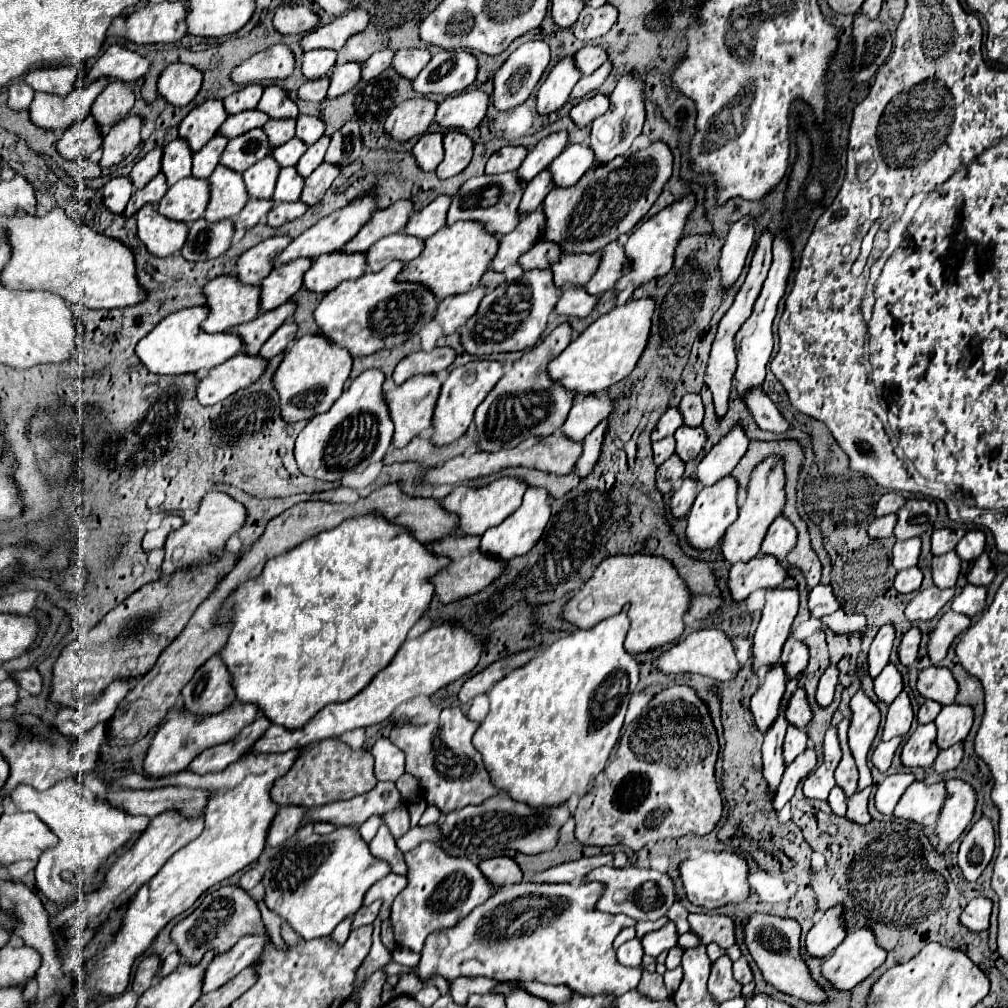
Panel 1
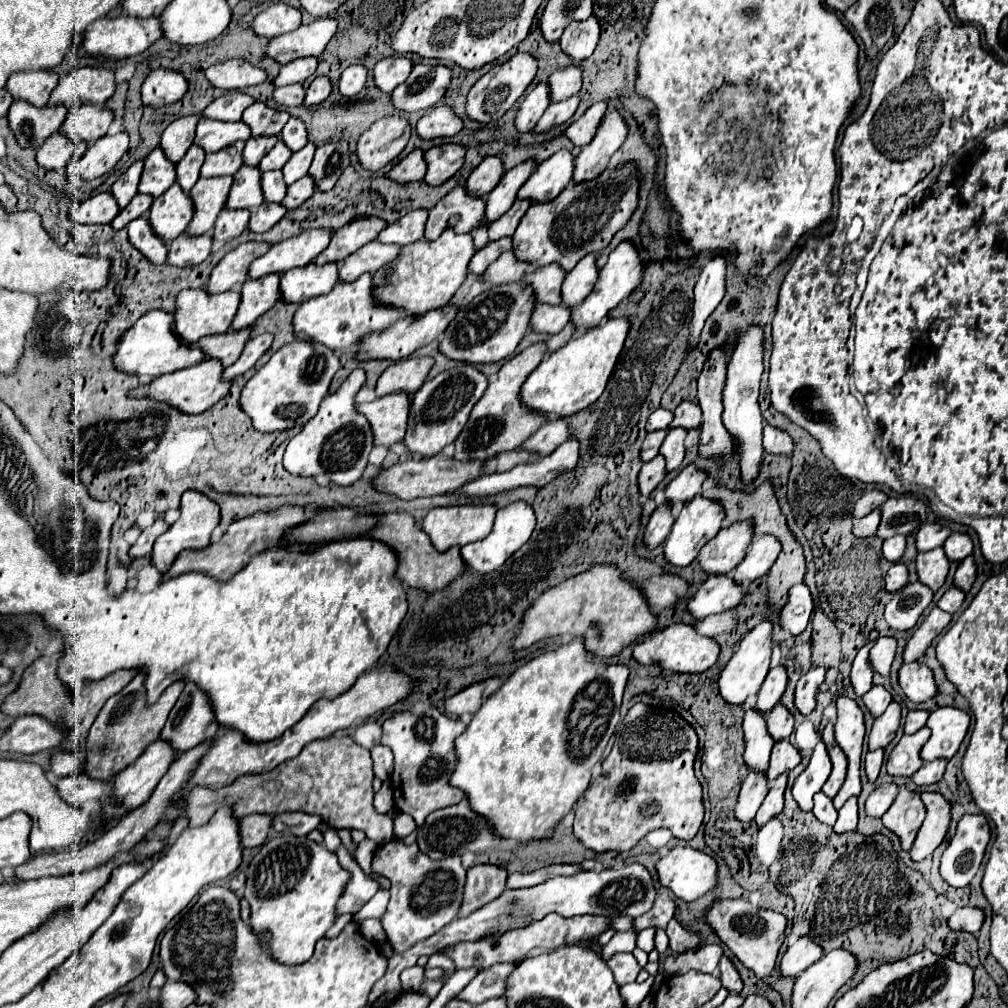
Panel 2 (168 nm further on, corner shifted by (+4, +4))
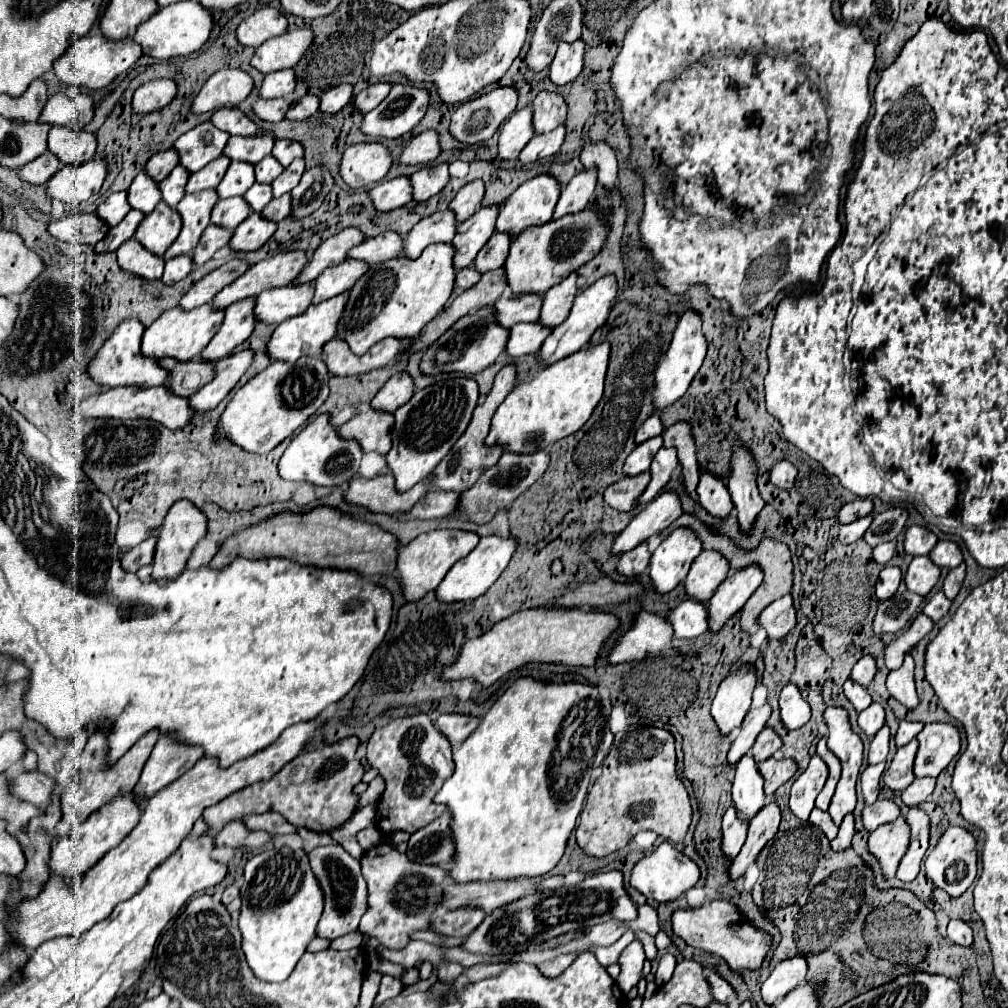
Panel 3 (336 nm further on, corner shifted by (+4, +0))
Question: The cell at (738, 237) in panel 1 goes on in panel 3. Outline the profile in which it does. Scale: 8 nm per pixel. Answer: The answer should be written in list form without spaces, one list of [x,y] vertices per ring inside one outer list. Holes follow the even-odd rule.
[[[691,310],[685,316],[681,316],[681,320],[679,320],[675,332],[673,332],[673,340],[669,342],[669,348],[665,352],[665,358],[657,366],[655,386],[653,386],[653,406],[655,406],[655,412],[671,406],[673,402],[677,402],[685,394],[685,390],[689,388],[693,376],[699,372],[699,368],[703,364],[705,352],[707,352],[707,342],[701,336],[701,316]]]

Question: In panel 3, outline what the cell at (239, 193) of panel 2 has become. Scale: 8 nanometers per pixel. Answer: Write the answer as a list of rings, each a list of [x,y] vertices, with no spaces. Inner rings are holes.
[[[241,196],[219,200],[211,212],[211,224],[235,230],[251,214],[249,204]]]

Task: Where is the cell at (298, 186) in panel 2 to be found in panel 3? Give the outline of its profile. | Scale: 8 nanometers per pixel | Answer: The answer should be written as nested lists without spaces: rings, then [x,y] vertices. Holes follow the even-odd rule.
[[[285,194],[283,198],[275,198],[271,204],[267,204],[267,208],[261,212],[261,216],[265,216],[267,220],[273,222],[281,222],[289,216],[291,212],[291,202],[289,202],[289,194]]]

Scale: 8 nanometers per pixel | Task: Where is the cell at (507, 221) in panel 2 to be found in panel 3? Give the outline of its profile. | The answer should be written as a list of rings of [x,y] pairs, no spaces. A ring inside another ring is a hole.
[[[493,234],[491,240],[483,246],[483,250],[477,254],[473,266],[481,274],[497,270],[503,266],[507,252],[509,252],[509,236],[507,234]]]

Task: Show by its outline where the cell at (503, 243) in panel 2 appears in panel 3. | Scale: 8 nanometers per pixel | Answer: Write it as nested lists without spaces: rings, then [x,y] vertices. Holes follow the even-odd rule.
[[[469,266],[469,268],[463,268],[463,270],[457,272],[457,276],[455,276],[455,286],[461,288],[461,290],[467,290],[467,288],[471,288],[479,278],[481,278],[481,274],[479,274],[473,266]]]

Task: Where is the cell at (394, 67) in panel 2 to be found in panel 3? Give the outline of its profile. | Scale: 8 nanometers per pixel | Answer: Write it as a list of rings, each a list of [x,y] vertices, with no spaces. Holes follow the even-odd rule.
[[[373,84],[373,86],[365,88],[365,90],[361,90],[359,94],[353,96],[355,110],[359,110],[363,114],[373,110],[389,94],[389,90],[391,90],[391,84]]]

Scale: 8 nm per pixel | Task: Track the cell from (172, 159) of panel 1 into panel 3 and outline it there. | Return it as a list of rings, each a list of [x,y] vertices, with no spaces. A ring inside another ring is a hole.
[[[141,172],[127,190],[127,202],[131,210],[151,214],[155,206],[161,202],[161,192],[157,188],[157,182],[153,182],[145,172]]]

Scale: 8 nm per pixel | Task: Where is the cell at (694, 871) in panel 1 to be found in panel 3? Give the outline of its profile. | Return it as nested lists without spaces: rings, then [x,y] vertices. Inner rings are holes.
[[[663,842],[651,854],[643,856],[633,866],[629,884],[647,898],[653,898],[657,902],[669,902],[669,900],[679,898],[689,888],[693,888],[697,884],[697,880],[699,880],[697,864],[691,858],[687,858],[683,852],[677,852],[669,842]]]

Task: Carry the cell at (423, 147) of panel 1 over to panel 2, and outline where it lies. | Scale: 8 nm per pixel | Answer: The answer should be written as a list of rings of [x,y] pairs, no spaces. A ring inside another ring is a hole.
[[[421,148],[411,150],[405,158],[401,158],[387,174],[397,182],[413,182],[425,178],[425,156]]]

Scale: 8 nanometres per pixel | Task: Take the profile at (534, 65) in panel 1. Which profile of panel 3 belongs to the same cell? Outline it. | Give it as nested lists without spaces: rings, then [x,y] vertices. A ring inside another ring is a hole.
[[[497,88],[475,100],[461,104],[449,124],[449,134],[465,144],[479,146],[489,140],[503,120],[507,120],[517,106],[517,92],[513,88]]]

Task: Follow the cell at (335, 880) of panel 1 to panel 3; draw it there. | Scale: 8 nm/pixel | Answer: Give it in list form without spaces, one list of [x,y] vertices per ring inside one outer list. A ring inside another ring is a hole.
[[[287,846],[271,852],[261,852],[245,864],[245,882],[241,886],[241,948],[253,974],[263,982],[283,982],[293,972],[299,958],[305,954],[307,944],[315,938],[315,926],[323,912],[323,892],[315,874],[311,872],[307,854],[303,850],[291,850]]]

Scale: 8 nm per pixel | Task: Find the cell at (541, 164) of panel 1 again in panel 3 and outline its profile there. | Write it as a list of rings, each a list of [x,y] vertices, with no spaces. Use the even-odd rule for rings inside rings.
[[[499,206],[479,208],[469,220],[457,226],[455,238],[449,242],[455,248],[455,256],[453,256],[455,270],[461,270],[473,264],[477,252],[487,244],[487,240],[495,232],[497,212],[499,212]]]

